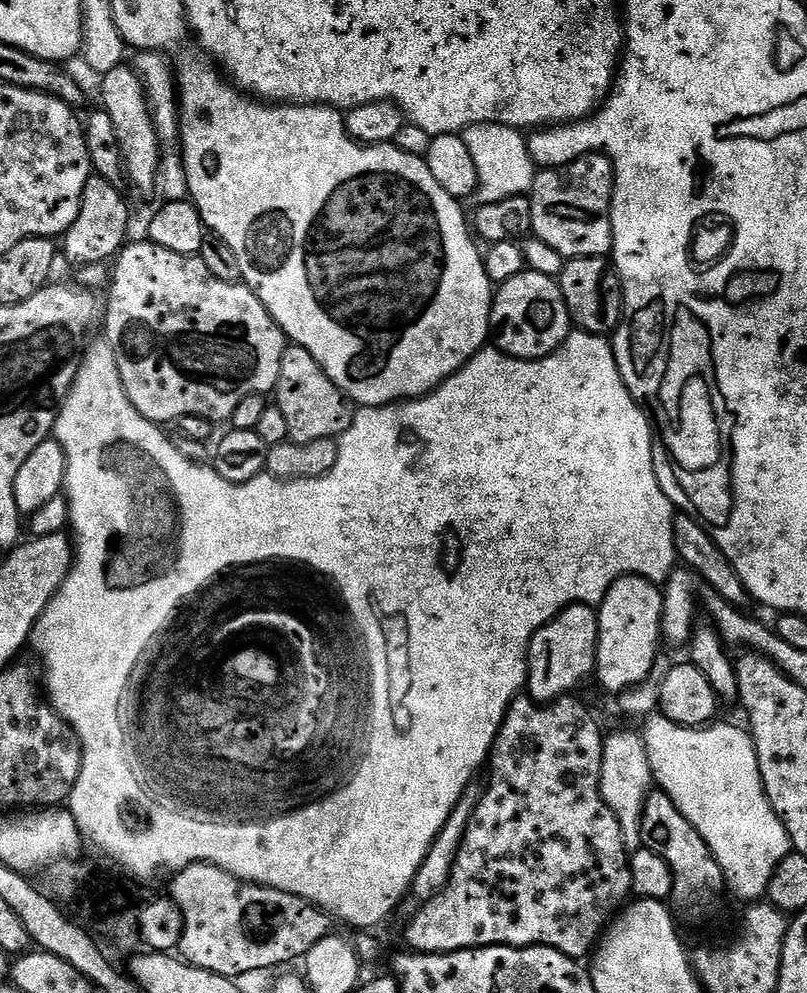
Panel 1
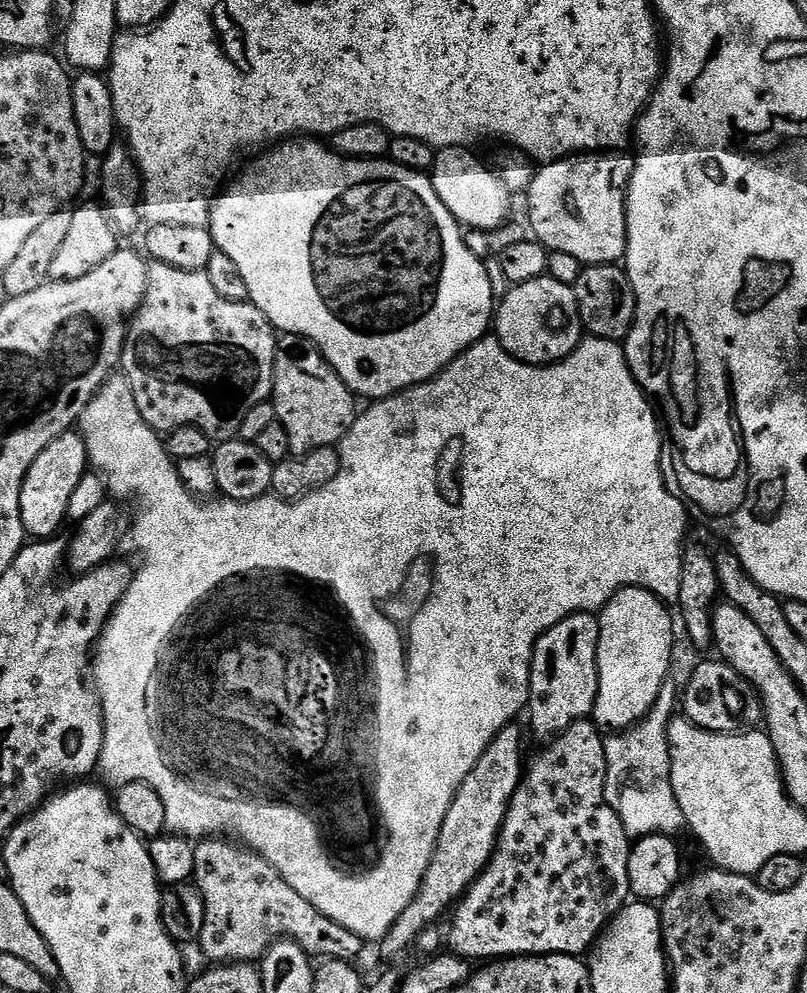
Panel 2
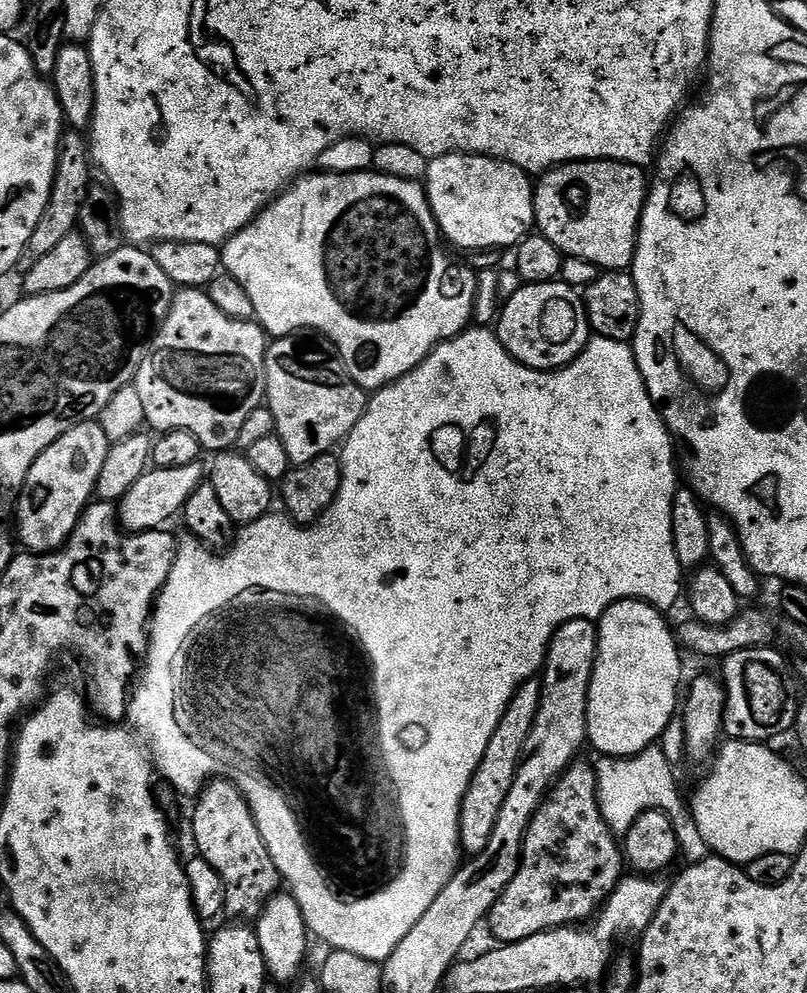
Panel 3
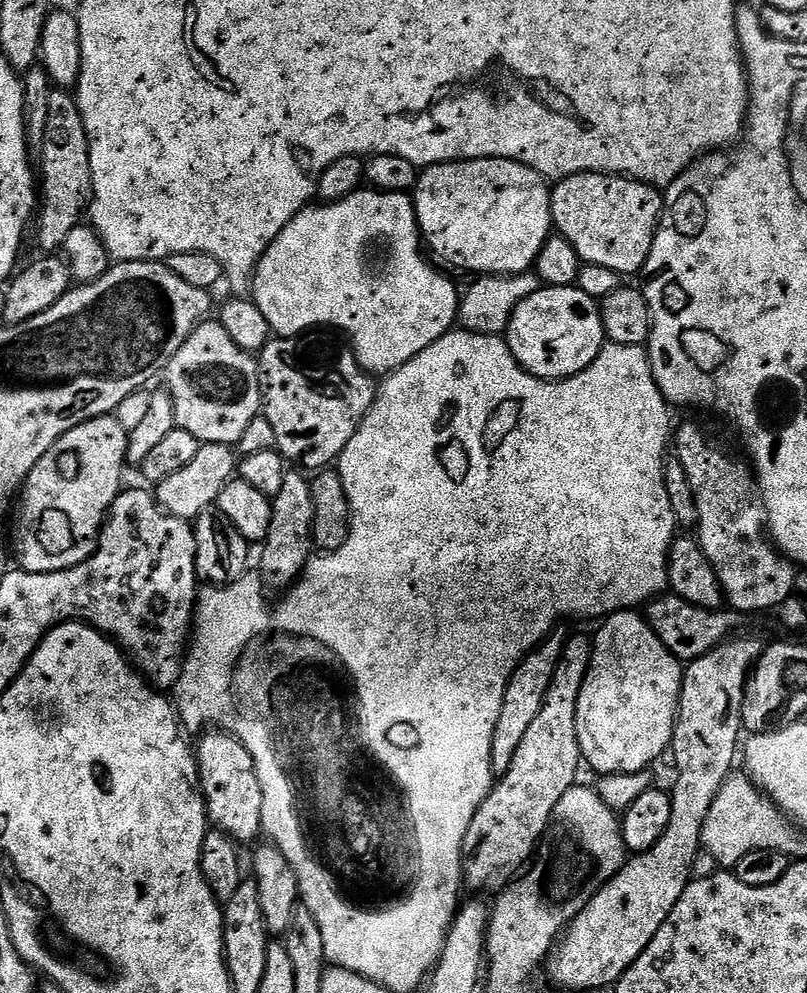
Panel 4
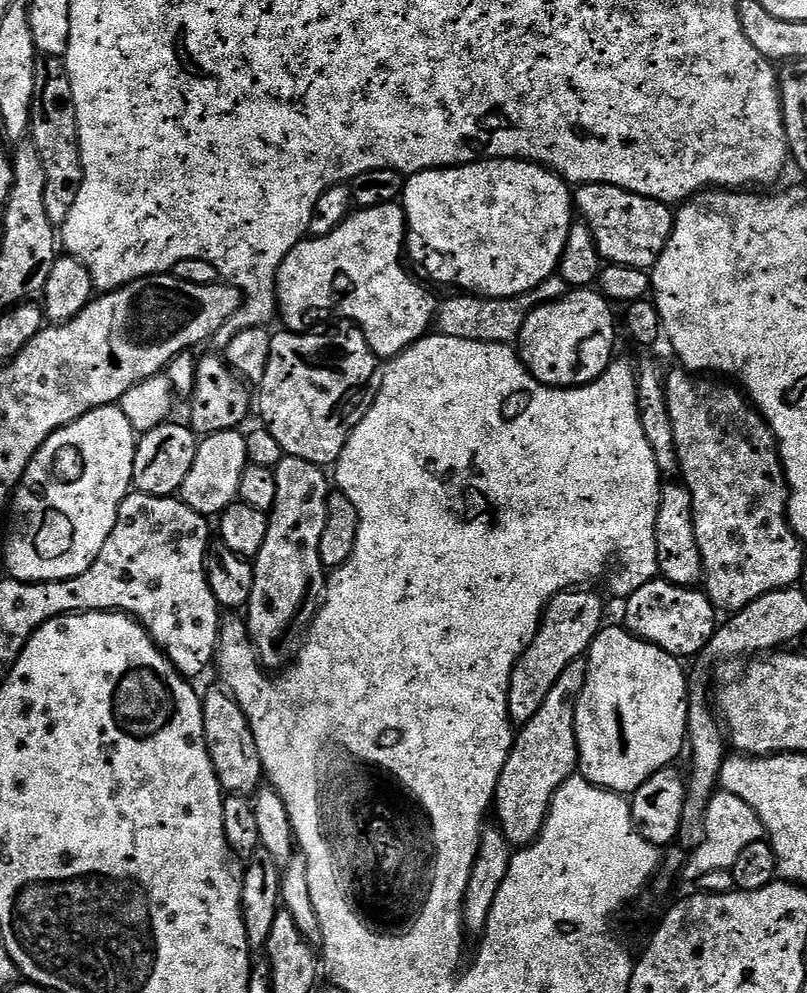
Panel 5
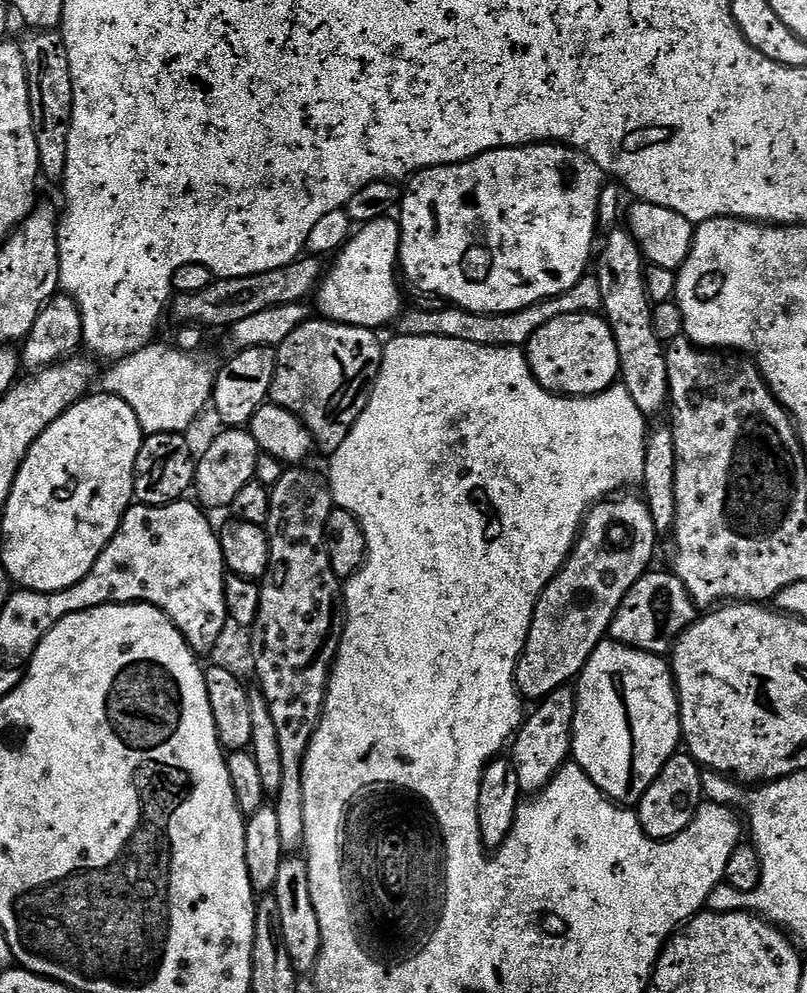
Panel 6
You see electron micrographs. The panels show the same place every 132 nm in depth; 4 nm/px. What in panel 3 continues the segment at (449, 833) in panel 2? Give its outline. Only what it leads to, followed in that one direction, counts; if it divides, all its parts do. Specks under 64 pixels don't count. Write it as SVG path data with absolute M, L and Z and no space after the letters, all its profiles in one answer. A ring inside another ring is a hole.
M533 678L525 682L514 698L510 698L510 706L506 706L506 714L502 714L502 722L498 722L498 730L494 730L494 738L490 738L490 746L486 746L486 754L482 754L482 762L478 762L478 770L460 807L460 842L469 857L482 854L482 850L486 850L486 842L490 842L490 834L494 834L502 802L506 802L506 794L510 794L510 786L514 786L514 774L518 774L524 743L526 738L530 738L530 730L534 730L534 718L538 718L541 702L541 681Z

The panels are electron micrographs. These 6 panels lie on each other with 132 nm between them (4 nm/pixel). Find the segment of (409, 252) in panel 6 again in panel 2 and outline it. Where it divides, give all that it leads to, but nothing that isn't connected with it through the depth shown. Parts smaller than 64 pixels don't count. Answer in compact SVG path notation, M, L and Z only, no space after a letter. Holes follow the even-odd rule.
M467 147L437 151L436 161L430 169L430 179L446 210L450 210L450 214L465 229L494 230L509 223L508 211L512 208L514 196L497 173L495 176L478 157L468 152L471 151Z

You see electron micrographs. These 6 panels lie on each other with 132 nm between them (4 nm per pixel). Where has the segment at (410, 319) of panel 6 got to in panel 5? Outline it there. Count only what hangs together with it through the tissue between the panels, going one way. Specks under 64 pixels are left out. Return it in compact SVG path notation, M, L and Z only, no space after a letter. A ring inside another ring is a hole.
M557 274L550 277L546 282L542 282L542 286L514 298L452 294L456 296L450 297L445 304L439 305L434 317L434 324L441 336L462 338L470 342L511 345L513 342L519 341L522 326L533 310L540 304L549 304L562 299L562 297L568 295L569 291L568 283Z

